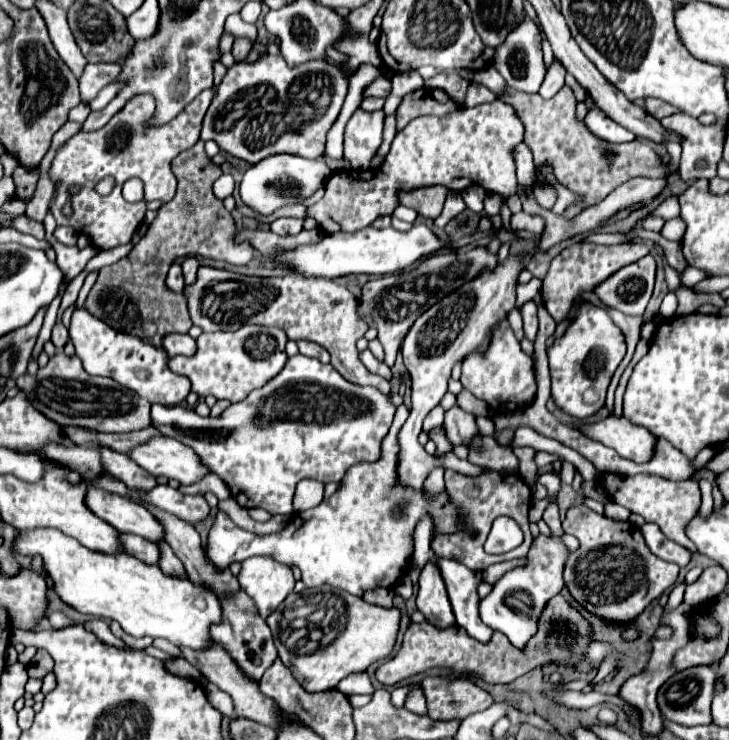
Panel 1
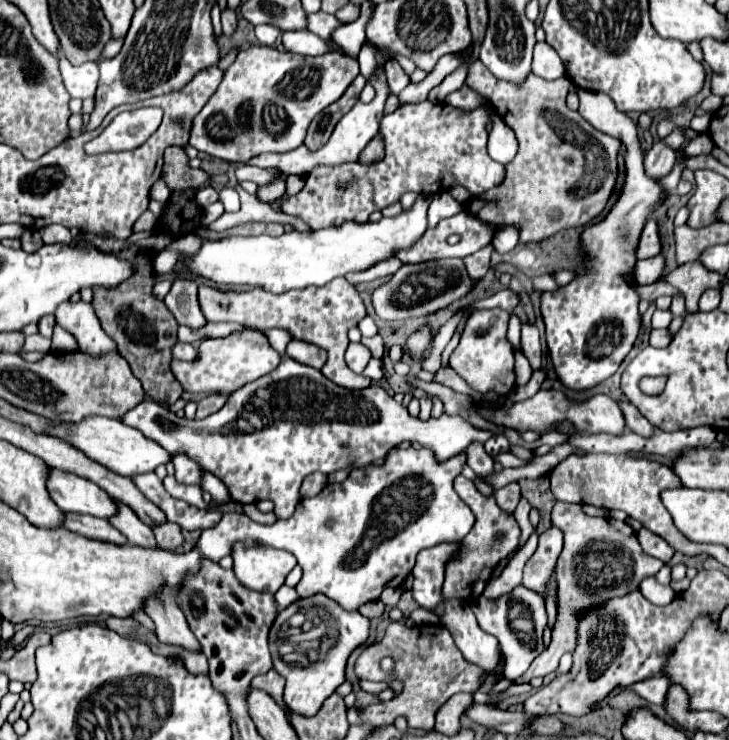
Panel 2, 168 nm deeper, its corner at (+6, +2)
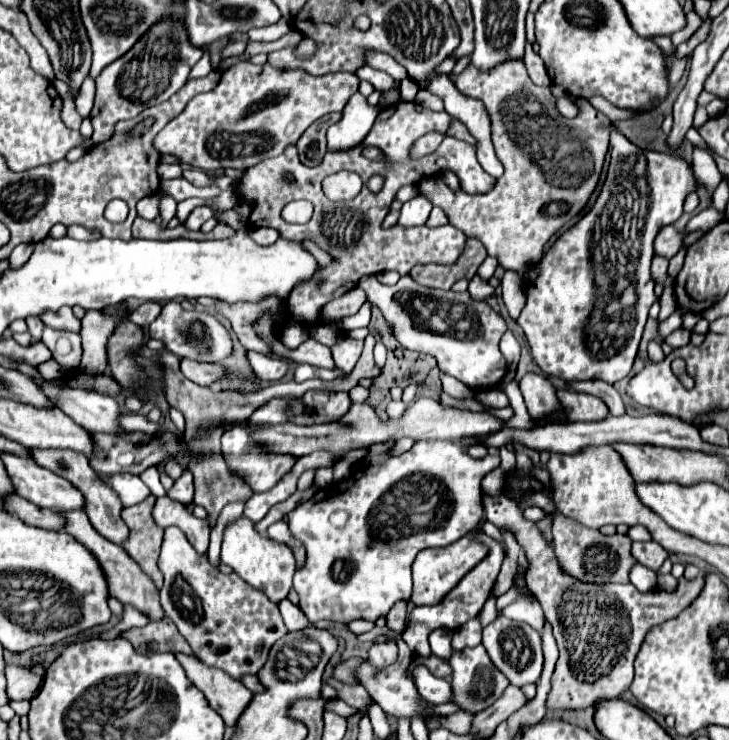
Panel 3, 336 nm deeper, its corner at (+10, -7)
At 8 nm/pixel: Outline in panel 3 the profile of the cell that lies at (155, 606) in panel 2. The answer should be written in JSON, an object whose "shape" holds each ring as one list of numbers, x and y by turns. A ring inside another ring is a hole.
{"shape":[[71,510,69,514,61,514,65,518,65,522,69,522,69,526,65,526,65,532,71,534,77,542,81,542,99,562,105,580,109,582,109,594,115,596,121,604,131,604,137,610,141,610,143,614,147,614,151,620,161,620,165,614,161,610,159,604,159,590,155,588,155,584,141,572,141,568,129,558,129,554,125,554,125,550,119,544,113,544,109,540,105,540,89,522,87,514,83,510]]}

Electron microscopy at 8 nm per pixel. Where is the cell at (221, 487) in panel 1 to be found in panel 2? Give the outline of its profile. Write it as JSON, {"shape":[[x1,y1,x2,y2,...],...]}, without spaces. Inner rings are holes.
{"shape":[[177,455,177,457,173,457,173,465,175,465,175,479,177,481,181,481,185,485,201,485,203,471,189,457]]}

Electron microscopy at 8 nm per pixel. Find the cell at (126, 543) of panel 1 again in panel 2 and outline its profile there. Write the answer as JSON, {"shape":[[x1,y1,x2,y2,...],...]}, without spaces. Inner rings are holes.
{"shape":[[67,513,65,529,71,529,75,533,81,533,81,535,85,535,89,539,97,539,97,541,109,541,109,543,115,543,115,545,127,543,125,535,121,531,117,531,107,519]]}

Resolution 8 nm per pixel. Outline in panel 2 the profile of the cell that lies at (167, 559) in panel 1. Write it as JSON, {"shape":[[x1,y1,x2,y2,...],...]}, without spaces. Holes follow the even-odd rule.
{"shape":[[119,503,119,515,111,517,111,523,129,539,131,545,157,549,157,541,153,537,153,529,147,527,129,507]]}

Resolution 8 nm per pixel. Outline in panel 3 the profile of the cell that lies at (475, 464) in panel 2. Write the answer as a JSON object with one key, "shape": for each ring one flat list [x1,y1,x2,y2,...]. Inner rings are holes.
{"shape":[[503,494,497,498,483,496,483,506,487,520,499,530,511,532,525,550,529,562,525,582,539,600,545,618,553,628,559,660,553,672,553,688,547,698,547,708,581,710,593,706,601,698,619,698,633,680,633,660,647,630,687,608,689,602,699,596,703,588,703,576,699,574,693,580,687,580,685,576,679,578,679,584,673,592,657,588,645,594,633,584,577,582,577,578,569,578,569,574,557,566,553,546,543,538,537,524,523,516,523,510,517,506,517,502,505,498],[571,668,581,668,581,682,575,678]]}

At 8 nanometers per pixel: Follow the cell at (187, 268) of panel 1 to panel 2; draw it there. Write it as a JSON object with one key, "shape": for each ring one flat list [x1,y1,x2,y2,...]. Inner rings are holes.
{"shape":[[175,277,171,291,165,297,165,305,169,311,175,315,179,325,189,325,189,327,201,327,207,321,203,319,203,313,197,303,197,283,189,277]]}

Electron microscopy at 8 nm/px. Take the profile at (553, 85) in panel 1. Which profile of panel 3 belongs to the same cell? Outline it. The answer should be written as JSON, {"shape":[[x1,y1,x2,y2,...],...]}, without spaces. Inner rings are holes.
{"shape":[[527,46,523,60,525,60,525,66,527,66,529,78,531,78,535,84,539,84,539,86,549,86,549,84,551,84,551,80,549,80,549,74,547,74,547,68,545,68,543,60,539,58,539,54,535,54,535,52,533,52,533,48,531,48,531,46]]}

